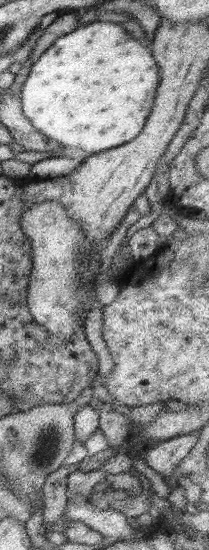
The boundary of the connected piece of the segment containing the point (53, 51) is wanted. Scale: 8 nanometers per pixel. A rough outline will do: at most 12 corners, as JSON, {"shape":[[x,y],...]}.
{"shape":[[95,20],[21,88],[31,124],[77,154],[131,142],[159,87],[148,43]]}

